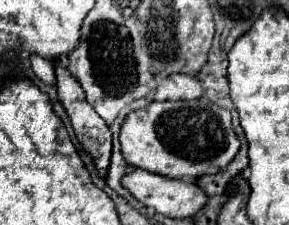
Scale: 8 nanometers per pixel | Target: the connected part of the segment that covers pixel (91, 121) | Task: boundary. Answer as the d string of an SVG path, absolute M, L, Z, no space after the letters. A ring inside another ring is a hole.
M57 59L55 63L55 89L57 89L57 95L61 99L61 103L65 105L67 113L69 113L69 119L73 123L73 129L75 129L75 135L77 135L77 141L83 145L83 149L93 157L95 161L95 167L99 171L101 177L107 175L107 167L109 167L109 159L111 159L111 131L107 127L107 123L95 113L95 109L91 109L91 105L85 101L85 93L83 93L83 87L79 85L79 81L69 73L69 69Z

